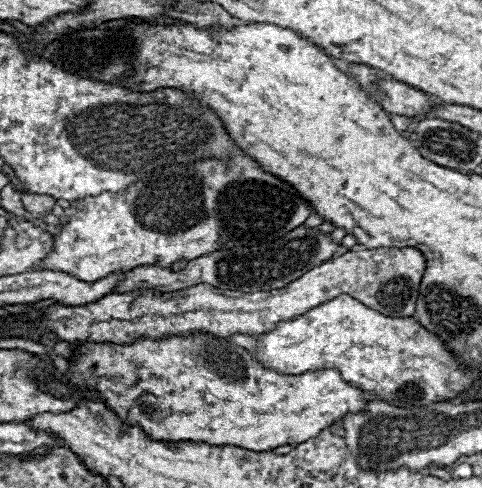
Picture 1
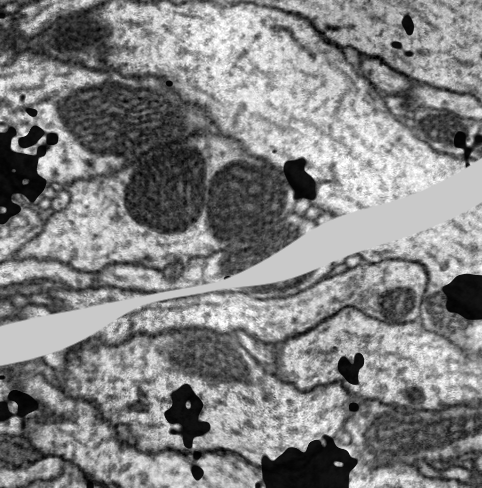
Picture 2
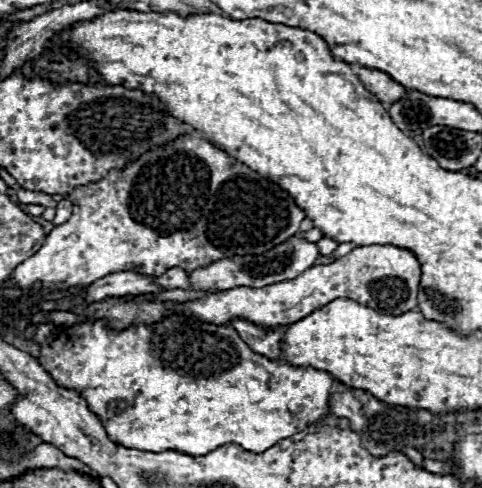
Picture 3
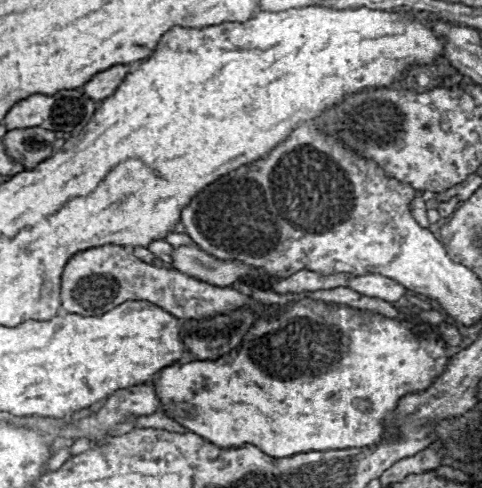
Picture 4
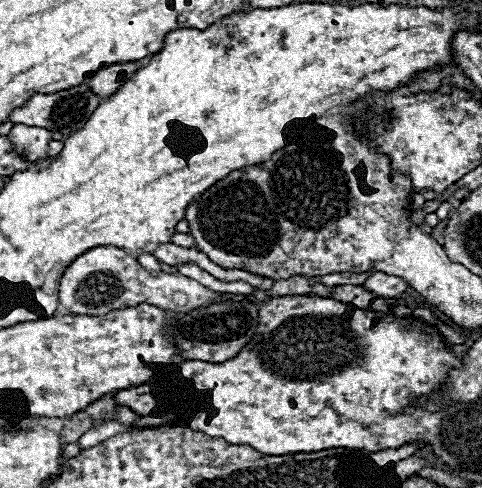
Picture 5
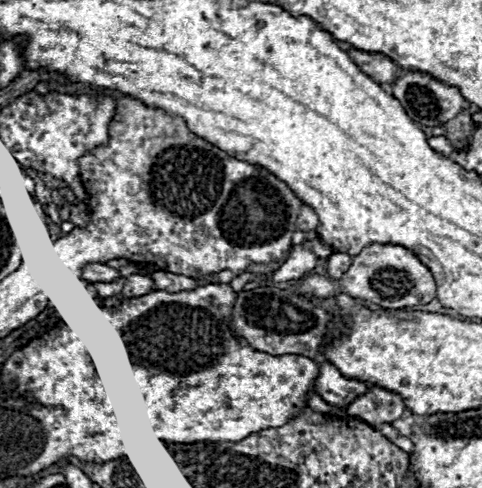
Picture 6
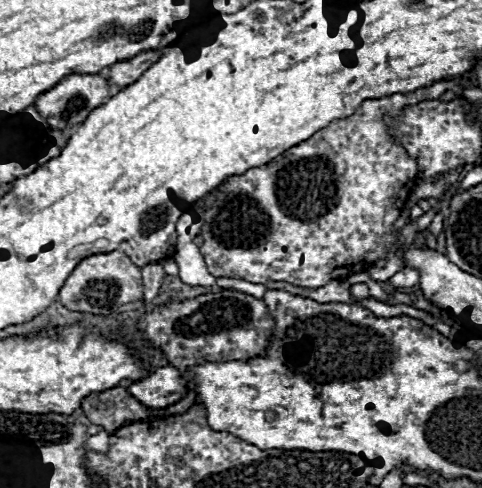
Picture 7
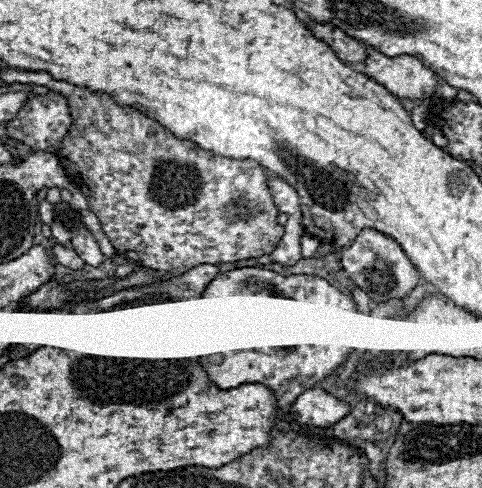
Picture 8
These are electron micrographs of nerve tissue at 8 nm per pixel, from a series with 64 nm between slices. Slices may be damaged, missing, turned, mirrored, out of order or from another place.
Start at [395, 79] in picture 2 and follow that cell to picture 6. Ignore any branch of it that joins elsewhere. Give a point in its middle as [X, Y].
[376, 66]

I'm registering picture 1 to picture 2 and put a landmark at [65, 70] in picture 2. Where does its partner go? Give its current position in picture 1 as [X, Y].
[71, 85]

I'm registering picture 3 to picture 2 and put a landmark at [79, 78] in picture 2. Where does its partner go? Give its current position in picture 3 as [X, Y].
[85, 93]

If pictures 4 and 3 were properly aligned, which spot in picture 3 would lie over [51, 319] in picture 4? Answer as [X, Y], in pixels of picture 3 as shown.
[430, 319]

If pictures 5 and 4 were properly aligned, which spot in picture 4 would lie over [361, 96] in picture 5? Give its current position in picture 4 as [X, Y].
[361, 96]

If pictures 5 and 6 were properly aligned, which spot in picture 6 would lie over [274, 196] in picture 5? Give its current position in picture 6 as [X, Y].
[220, 189]

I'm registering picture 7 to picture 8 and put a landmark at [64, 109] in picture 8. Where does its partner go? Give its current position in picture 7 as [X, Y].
[417, 119]

